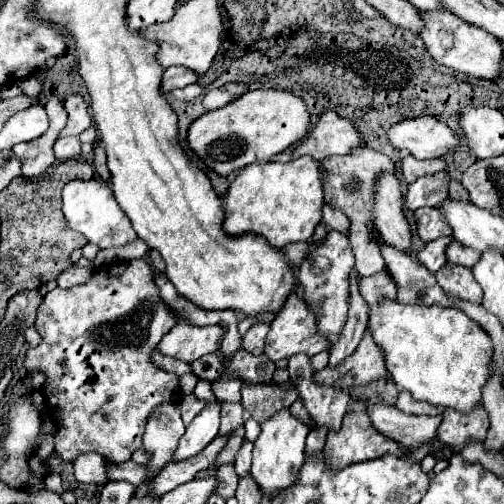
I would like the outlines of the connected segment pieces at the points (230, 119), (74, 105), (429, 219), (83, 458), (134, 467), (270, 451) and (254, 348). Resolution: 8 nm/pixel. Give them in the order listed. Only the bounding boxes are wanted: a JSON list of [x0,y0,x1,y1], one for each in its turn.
[[189,90,309,174],[61,96,91,136],[415,208,451,242],[73,452,105,482],[107,460,147,486],[251,408,309,496],[243,324,269,356]]

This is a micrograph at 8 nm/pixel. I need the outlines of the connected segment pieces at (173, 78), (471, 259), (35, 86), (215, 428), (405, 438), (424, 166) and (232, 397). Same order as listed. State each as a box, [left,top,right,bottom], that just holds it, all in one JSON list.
[[161,66,199,94],[447,242,481,268],[17,76,41,98],[173,402,221,462],[369,404,443,448],[403,156,447,184],[213,380,241,402]]

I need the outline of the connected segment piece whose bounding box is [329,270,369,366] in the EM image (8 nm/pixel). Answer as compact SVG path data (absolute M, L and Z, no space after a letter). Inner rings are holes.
M351 270L351 274L349 274L349 314L347 316L349 318L343 326L343 332L339 334L337 342L329 350L329 354L331 354L329 364L331 366L337 366L343 358L347 358L347 354L351 354L351 350L357 348L357 344L361 342L363 332L367 328L369 306L367 306L367 302L363 300L363 296L359 292L355 270Z

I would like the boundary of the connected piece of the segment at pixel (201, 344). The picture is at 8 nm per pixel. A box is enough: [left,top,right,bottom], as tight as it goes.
[159,322,225,362]

